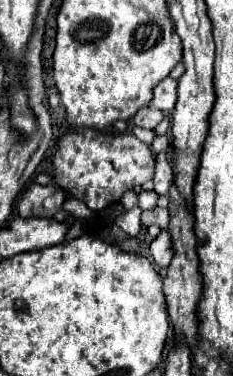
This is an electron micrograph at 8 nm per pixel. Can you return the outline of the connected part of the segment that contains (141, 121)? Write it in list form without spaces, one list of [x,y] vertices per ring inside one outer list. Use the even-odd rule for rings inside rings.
[[[144,107],[134,115],[134,123],[138,127],[146,127],[146,129],[156,129],[156,125],[164,119],[164,113],[160,109],[154,107]]]

